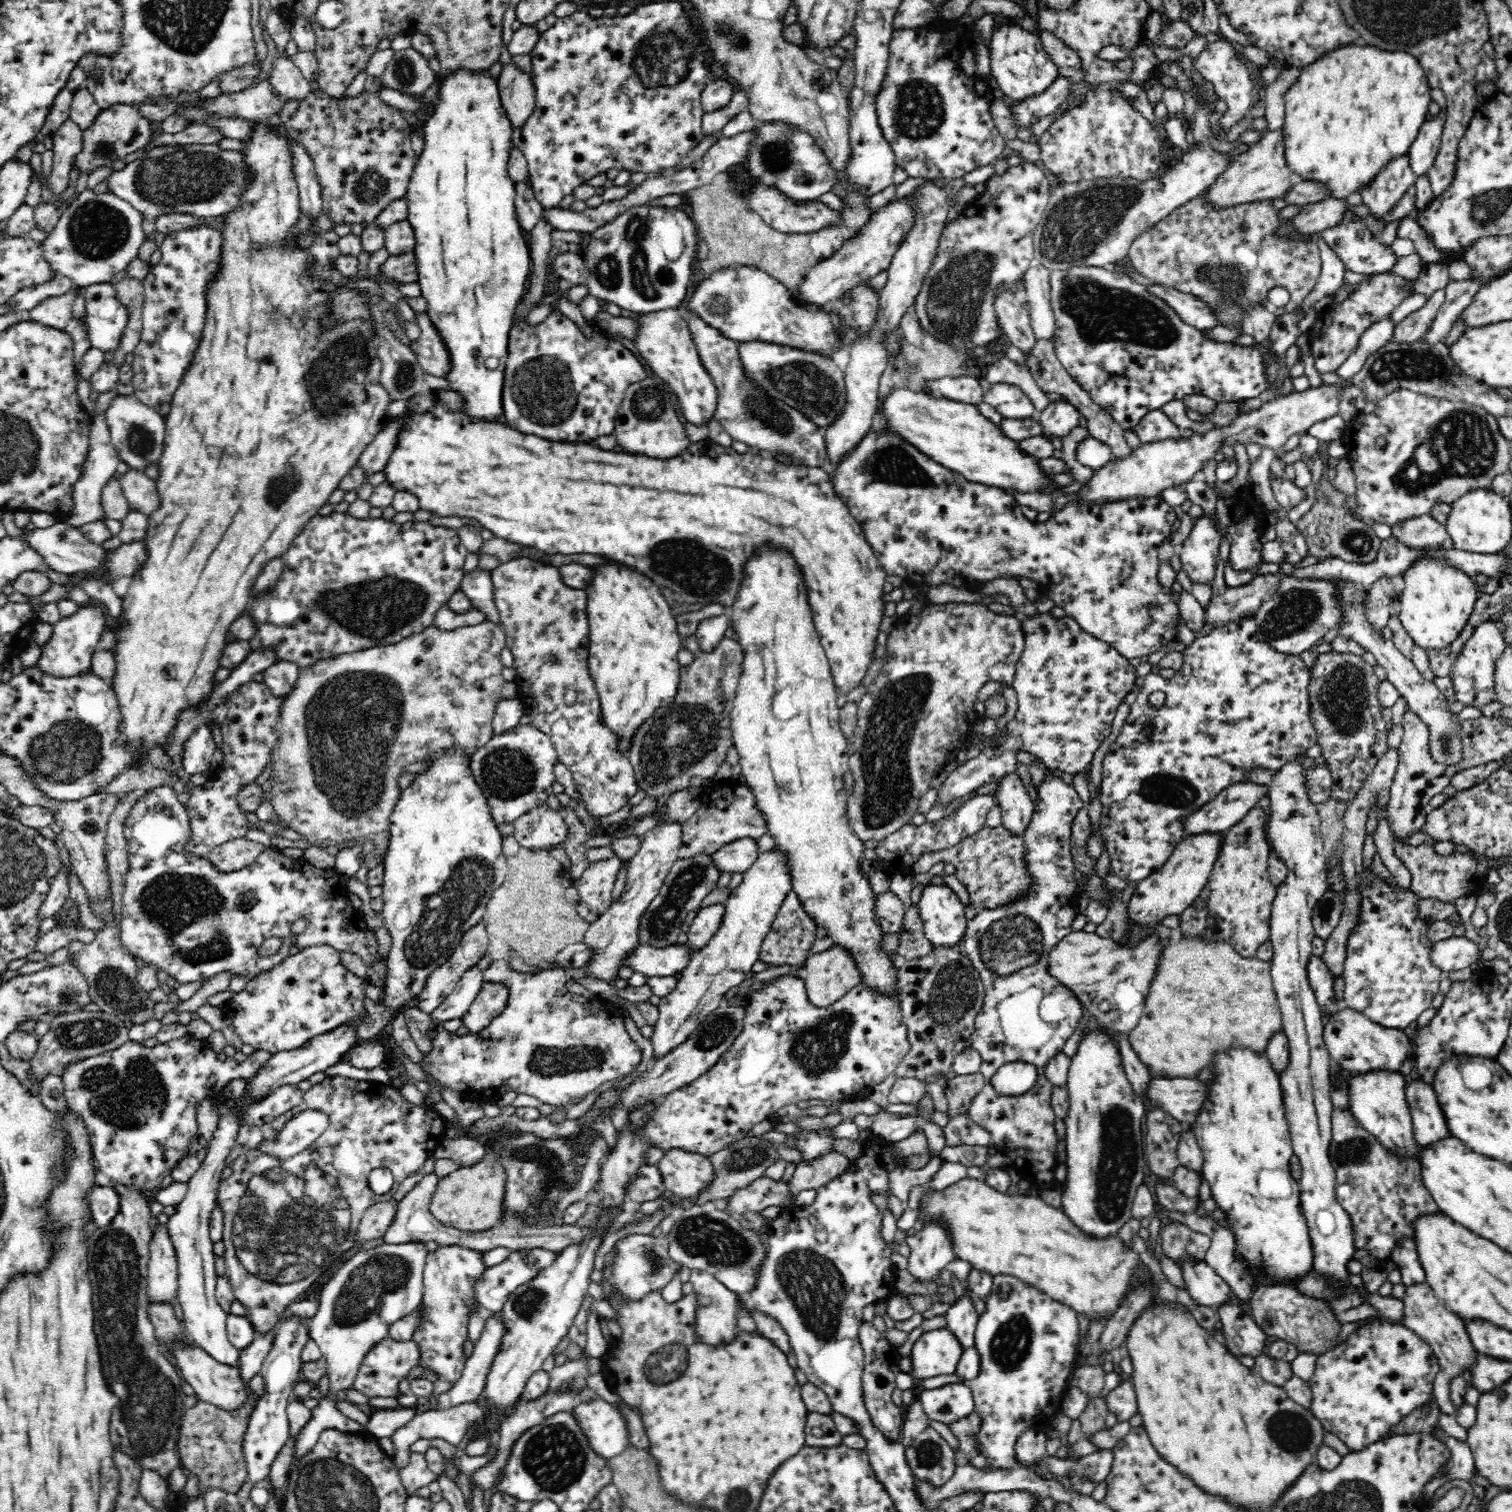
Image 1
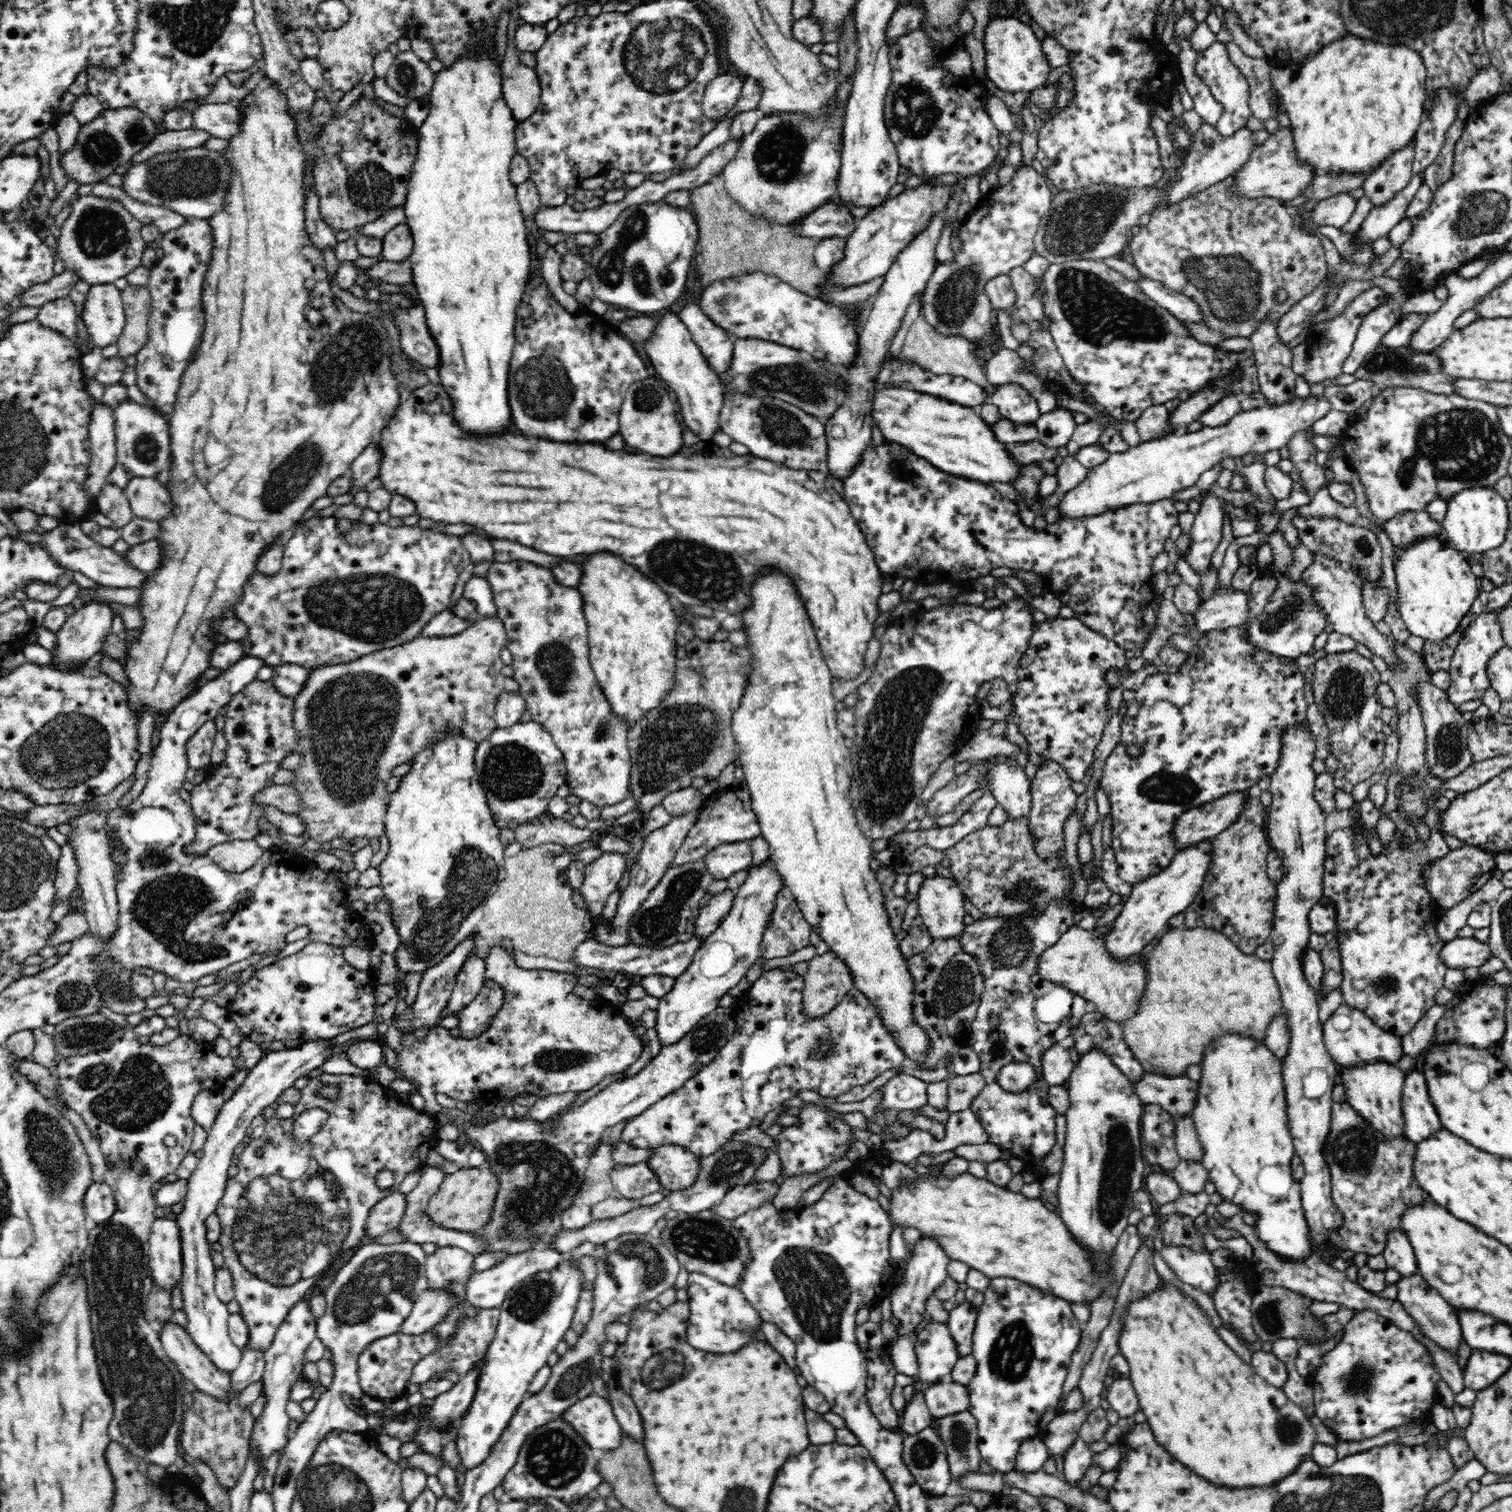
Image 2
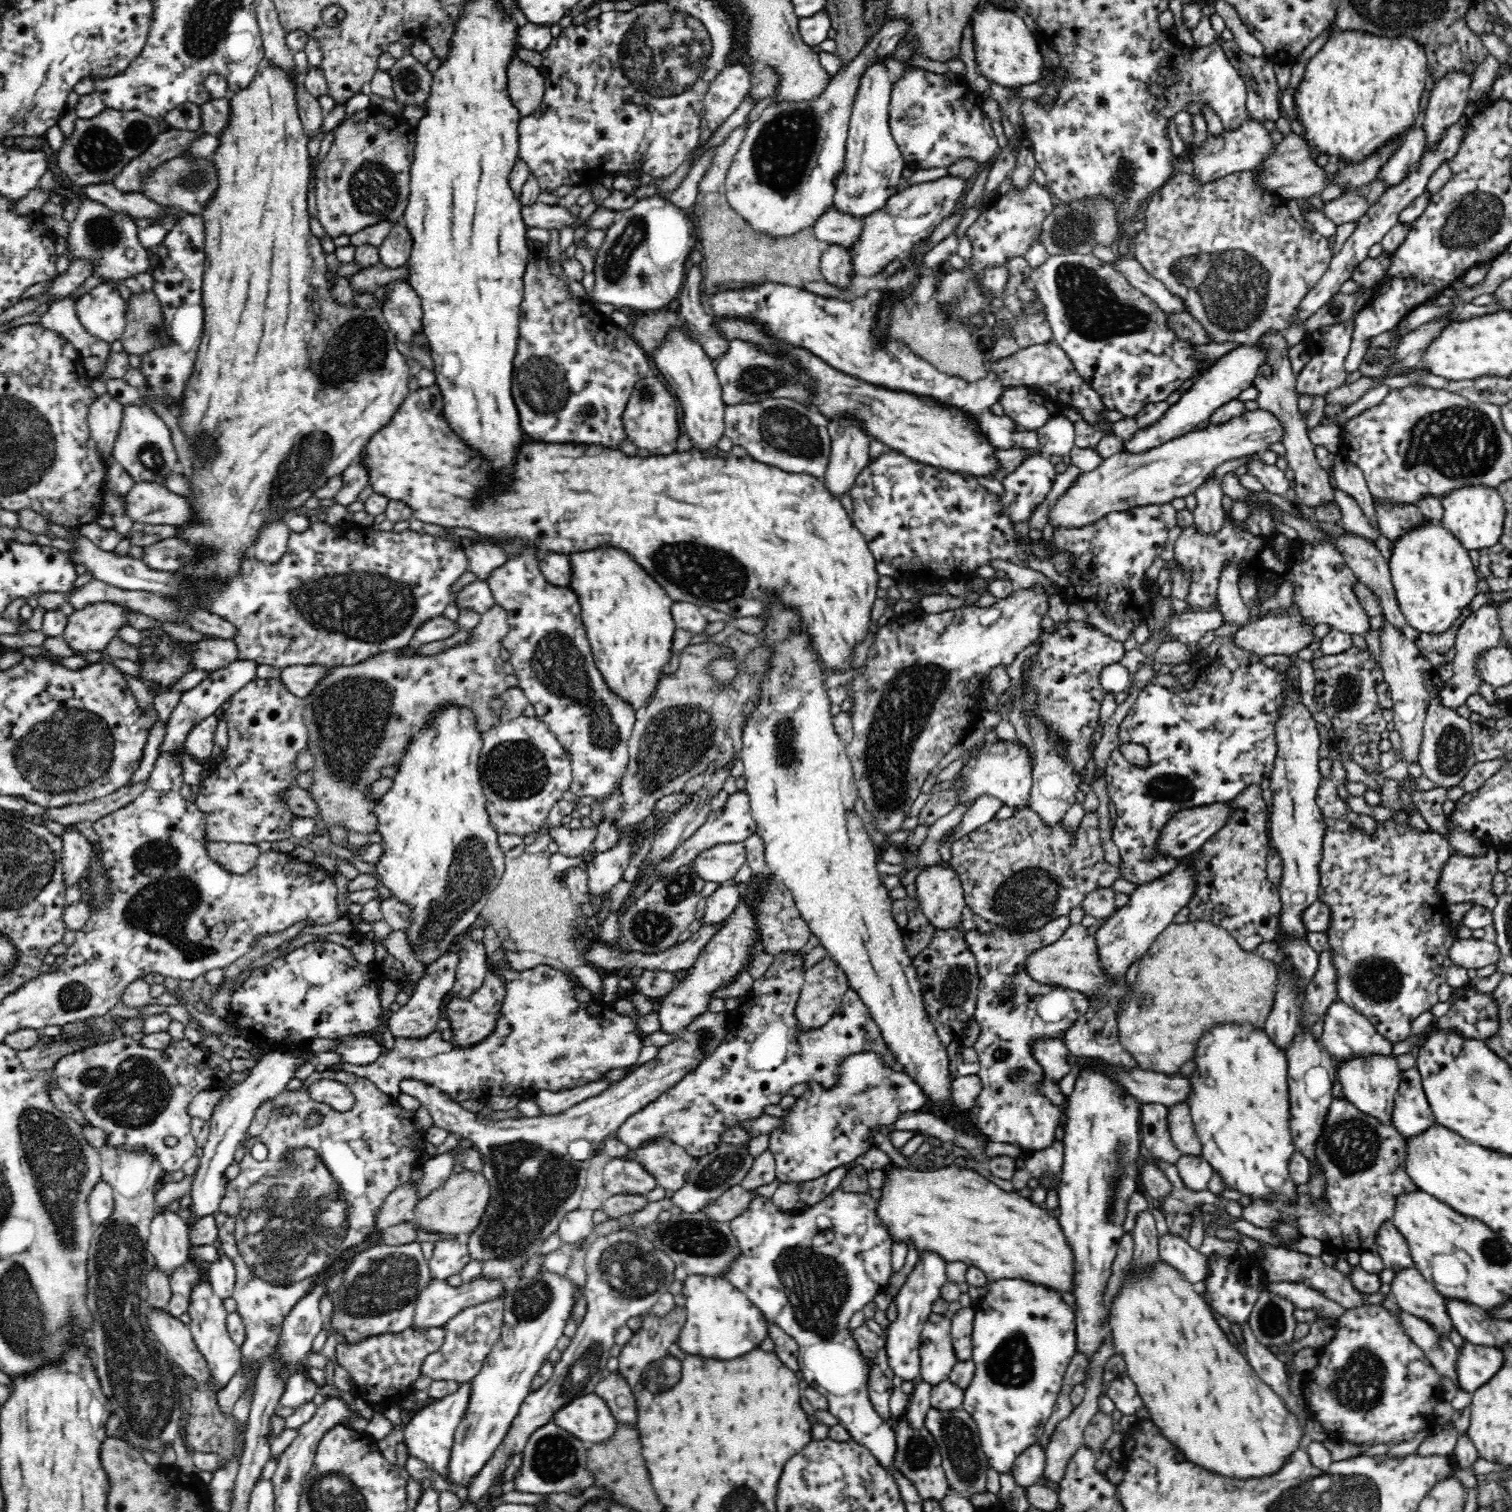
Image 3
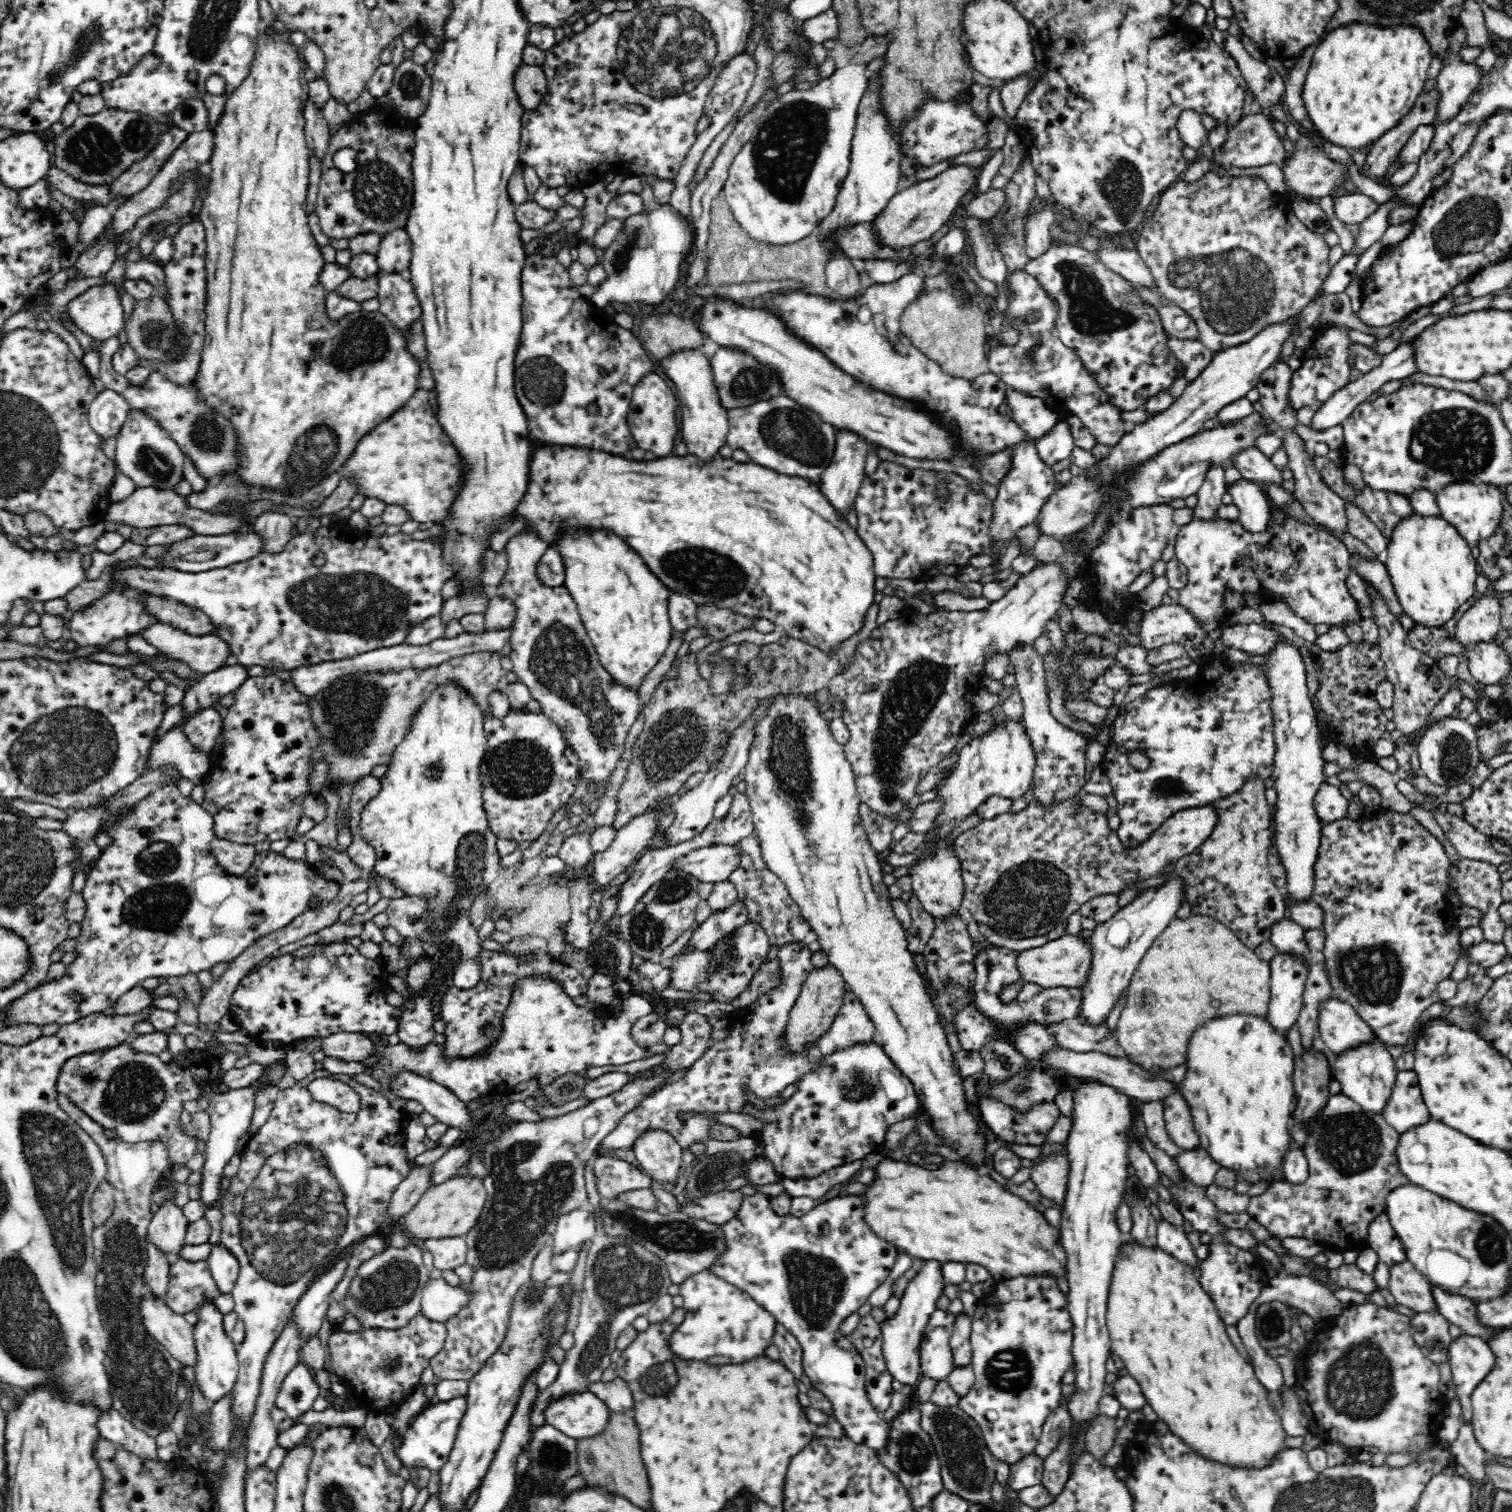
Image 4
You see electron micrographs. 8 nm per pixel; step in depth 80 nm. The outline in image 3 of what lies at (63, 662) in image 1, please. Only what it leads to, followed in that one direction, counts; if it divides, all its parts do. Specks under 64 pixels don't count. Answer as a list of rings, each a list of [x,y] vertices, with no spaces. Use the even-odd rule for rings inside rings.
[[[97,602],[75,610],[67,618],[63,639],[73,654],[106,650],[108,642],[117,636],[120,626],[126,626],[125,606],[115,602]]]

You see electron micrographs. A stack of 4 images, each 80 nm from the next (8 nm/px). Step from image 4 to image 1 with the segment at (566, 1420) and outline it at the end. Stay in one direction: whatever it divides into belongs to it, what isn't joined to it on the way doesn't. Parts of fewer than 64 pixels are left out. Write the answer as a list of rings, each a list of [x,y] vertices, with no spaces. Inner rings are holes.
[[[599,1397],[588,1404],[578,1404],[574,1413],[590,1447],[599,1456],[611,1459],[624,1454],[632,1446],[628,1421],[606,1400]]]

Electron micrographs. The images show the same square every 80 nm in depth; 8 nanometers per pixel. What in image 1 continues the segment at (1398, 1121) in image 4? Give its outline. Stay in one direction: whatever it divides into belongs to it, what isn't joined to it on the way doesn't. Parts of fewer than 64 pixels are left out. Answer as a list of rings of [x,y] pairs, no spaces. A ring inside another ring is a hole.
[[[1415,1079],[1405,1090],[1411,1112],[1413,1131],[1421,1146],[1452,1137],[1433,1086]]]

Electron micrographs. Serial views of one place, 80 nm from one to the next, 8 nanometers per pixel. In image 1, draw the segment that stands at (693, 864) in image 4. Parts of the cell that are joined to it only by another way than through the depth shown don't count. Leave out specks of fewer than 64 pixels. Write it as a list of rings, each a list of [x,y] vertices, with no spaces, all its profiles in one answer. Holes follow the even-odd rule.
[[[746,837],[725,844],[711,857],[721,872],[744,873],[755,863],[759,854],[756,838]]]

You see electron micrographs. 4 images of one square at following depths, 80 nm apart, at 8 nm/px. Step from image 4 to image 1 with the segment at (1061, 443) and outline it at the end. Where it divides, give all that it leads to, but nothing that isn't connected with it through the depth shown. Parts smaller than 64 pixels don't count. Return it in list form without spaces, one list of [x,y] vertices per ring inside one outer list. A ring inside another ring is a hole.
[[[1061,396],[1060,399],[1048,402],[1038,414],[1038,418],[1044,436],[1053,434],[1063,439],[1072,429],[1079,426],[1081,415],[1065,396]]]

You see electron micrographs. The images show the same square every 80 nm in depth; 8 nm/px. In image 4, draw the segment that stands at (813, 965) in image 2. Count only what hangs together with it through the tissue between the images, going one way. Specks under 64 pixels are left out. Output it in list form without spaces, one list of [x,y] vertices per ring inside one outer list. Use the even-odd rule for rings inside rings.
[[[832,965],[814,968],[801,984],[801,991],[795,1000],[795,1005],[789,1010],[788,1024],[781,1034],[780,1048],[784,1049],[789,1056],[808,1054],[808,1050],[831,1030],[845,997],[845,981]]]

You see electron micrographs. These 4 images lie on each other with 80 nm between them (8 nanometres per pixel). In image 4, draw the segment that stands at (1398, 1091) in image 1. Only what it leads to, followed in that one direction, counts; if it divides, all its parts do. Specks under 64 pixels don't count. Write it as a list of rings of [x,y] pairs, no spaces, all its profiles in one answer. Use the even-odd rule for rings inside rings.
[[[1376,1037],[1356,1046],[1348,1047],[1336,1054],[1336,1060],[1330,1067],[1330,1074],[1333,1079],[1340,1082],[1342,1093],[1348,1095],[1362,1108],[1380,1114],[1398,1072],[1395,1060],[1392,1059],[1388,1048],[1386,1048],[1387,1045]]]

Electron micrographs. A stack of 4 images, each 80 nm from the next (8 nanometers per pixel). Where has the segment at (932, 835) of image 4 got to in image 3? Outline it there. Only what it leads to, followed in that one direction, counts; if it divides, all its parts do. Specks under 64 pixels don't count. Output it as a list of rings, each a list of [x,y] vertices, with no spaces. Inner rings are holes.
[[[996,742],[984,750],[978,750],[966,761],[962,774],[956,782],[956,788],[962,790],[962,802],[974,802],[984,794],[996,797],[1002,804],[1014,809],[1014,812],[1028,807],[1033,785],[1033,769],[1030,768],[1030,753],[1024,746]],[[930,866],[915,883],[920,909],[935,931],[962,929],[962,910],[967,905],[963,884],[952,866]]]

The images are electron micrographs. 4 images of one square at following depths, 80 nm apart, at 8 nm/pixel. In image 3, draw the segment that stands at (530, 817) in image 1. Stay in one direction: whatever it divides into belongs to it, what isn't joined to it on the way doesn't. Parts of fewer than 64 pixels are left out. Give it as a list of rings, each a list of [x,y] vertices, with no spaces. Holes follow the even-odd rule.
[[[544,822],[543,826],[540,826],[540,829],[536,830],[535,833],[524,834],[522,842],[530,845],[545,832],[552,841],[556,842],[560,853],[566,856],[578,856],[578,854],[591,853],[598,829],[595,826],[591,828],[571,828],[564,824],[549,827]]]

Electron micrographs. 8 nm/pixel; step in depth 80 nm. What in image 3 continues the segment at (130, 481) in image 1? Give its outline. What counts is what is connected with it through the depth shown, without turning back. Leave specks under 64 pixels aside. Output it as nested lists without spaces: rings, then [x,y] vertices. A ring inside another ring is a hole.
[[[148,480],[136,481],[125,500],[126,512],[133,522],[178,526],[188,522],[192,516],[184,497]]]

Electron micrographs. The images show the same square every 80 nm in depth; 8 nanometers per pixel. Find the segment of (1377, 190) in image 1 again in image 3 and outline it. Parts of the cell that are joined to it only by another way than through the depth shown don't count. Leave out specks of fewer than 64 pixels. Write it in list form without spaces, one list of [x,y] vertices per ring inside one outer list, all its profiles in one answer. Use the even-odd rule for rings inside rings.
[[[1414,127],[1405,134],[1394,154],[1384,162],[1380,172],[1374,180],[1380,180],[1385,185],[1385,191],[1398,186],[1410,174],[1410,167],[1414,165],[1424,149],[1424,129]]]

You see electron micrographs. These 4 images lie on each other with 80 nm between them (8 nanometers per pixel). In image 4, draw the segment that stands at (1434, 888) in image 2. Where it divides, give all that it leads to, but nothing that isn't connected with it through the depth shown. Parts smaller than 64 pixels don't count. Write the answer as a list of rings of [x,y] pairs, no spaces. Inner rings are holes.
[[[1464,859],[1458,866],[1452,866],[1451,864],[1450,888],[1447,892],[1450,896],[1455,897],[1461,905],[1480,911],[1479,928],[1484,933],[1484,940],[1492,944],[1502,943],[1510,927],[1509,922],[1500,913],[1500,908],[1504,904],[1503,897],[1501,896],[1503,882],[1502,878],[1500,878],[1500,872],[1496,868],[1495,864],[1476,859]]]

